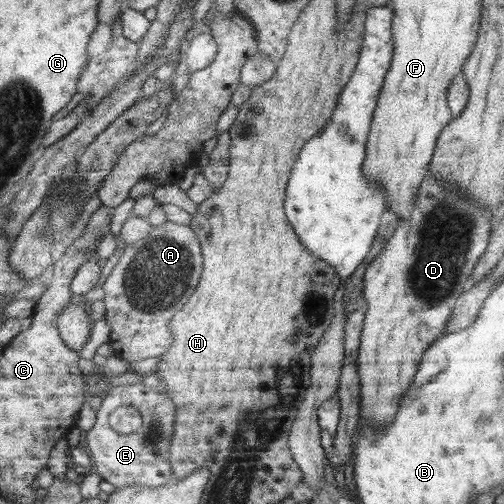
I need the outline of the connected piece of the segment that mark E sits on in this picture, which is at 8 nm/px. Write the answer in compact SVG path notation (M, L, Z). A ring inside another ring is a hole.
M143 385L114 386L103 399L103 405L97 412L97 422L88 431L88 448L95 460L93 471L118 487L142 484L149 488L160 488L174 480L173 452L170 450L176 432L176 404L168 396L160 394L158 387ZM122 406L136 407L143 414L143 427L130 434L118 432L111 423L111 414Z

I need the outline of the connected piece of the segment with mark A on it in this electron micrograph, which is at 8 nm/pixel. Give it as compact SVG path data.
M168 221L156 226L148 238L128 243L111 275L106 279L107 298L106 320L112 326L111 345L116 349L116 356L127 361L138 362L145 358L161 357L176 342L173 319L190 303L194 290L198 287L203 270L201 246L191 225Z

